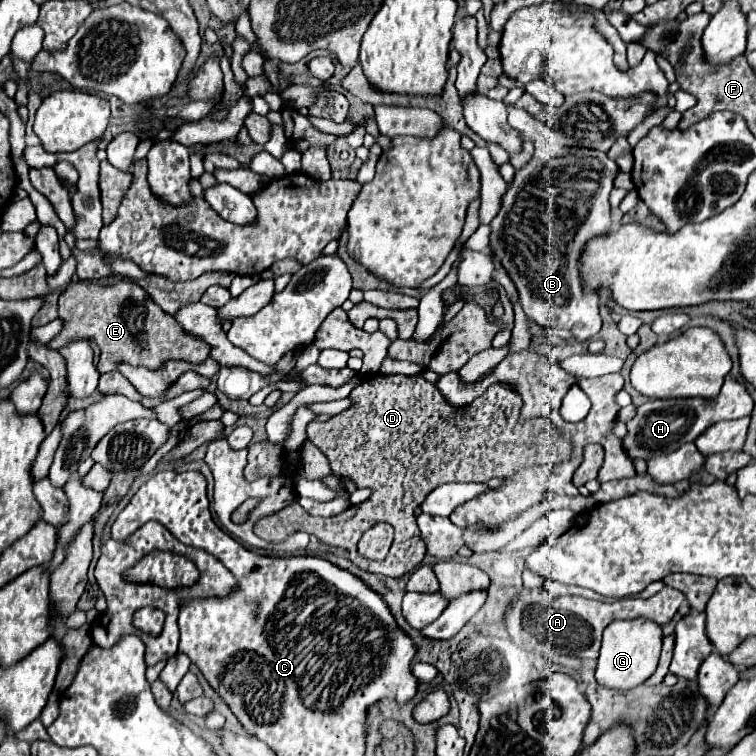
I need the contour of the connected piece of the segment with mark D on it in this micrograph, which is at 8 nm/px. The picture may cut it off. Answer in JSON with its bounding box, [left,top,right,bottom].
[255,375,569,577]

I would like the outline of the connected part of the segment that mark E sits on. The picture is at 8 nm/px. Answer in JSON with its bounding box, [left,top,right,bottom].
[47,277,209,373]

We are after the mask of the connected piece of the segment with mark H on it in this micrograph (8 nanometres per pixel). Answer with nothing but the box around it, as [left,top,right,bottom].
[621,375,753,461]

